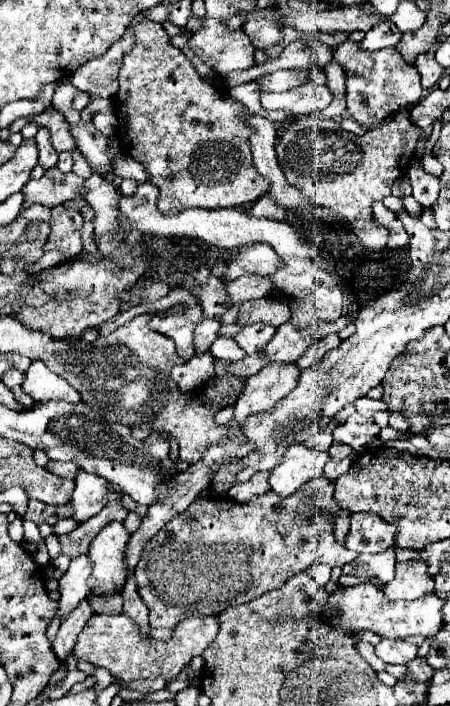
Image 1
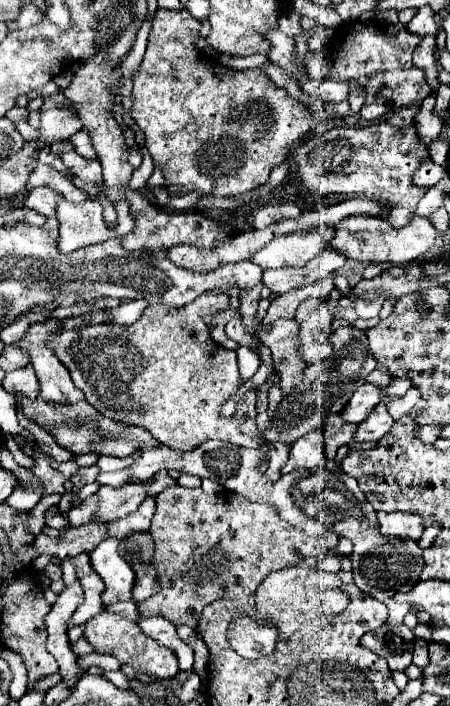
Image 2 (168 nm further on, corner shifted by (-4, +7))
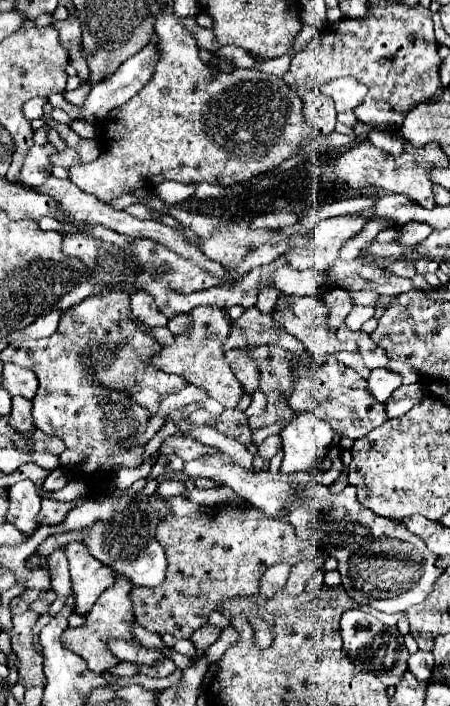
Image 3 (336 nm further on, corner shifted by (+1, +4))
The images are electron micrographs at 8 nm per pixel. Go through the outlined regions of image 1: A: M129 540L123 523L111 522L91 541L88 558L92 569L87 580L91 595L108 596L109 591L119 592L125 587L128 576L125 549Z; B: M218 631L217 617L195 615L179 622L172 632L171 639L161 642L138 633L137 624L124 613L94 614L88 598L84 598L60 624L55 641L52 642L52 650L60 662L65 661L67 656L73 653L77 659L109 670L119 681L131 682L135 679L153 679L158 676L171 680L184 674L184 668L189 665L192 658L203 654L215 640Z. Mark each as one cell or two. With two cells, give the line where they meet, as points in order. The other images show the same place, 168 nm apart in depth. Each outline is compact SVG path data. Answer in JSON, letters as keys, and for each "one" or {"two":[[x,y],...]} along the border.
{"A":"one","B":{"two":[[94,615],[78,633],[72,652]]}}

